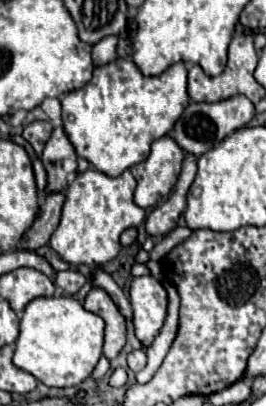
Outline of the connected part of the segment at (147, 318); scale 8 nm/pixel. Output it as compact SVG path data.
M152 276L132 278L130 304L134 310L132 318L134 318L136 336L144 346L150 346L164 324L168 294L164 286Z

